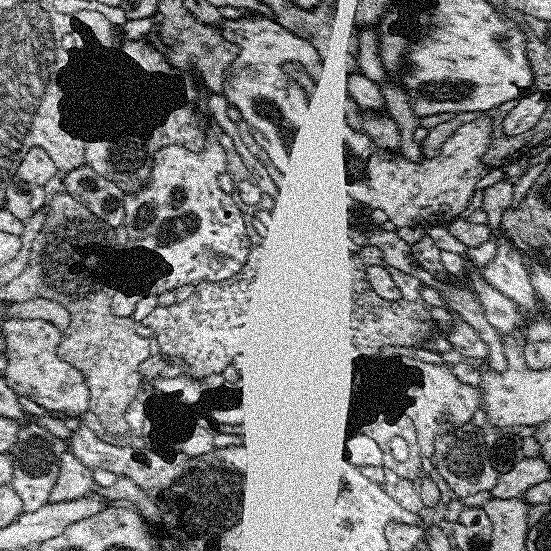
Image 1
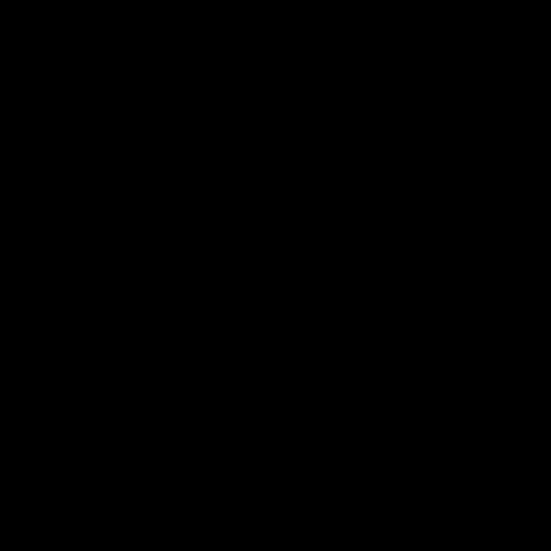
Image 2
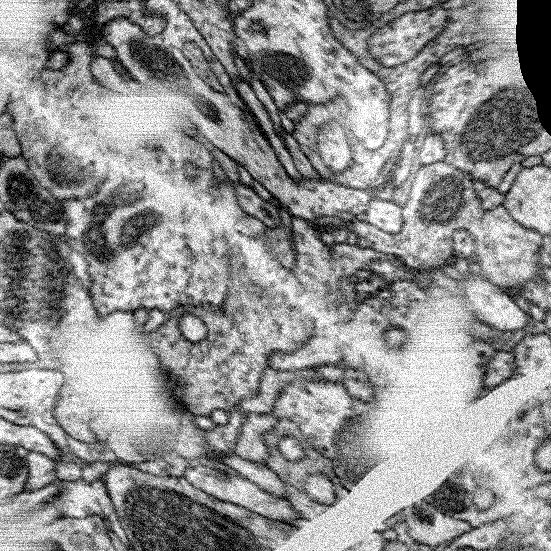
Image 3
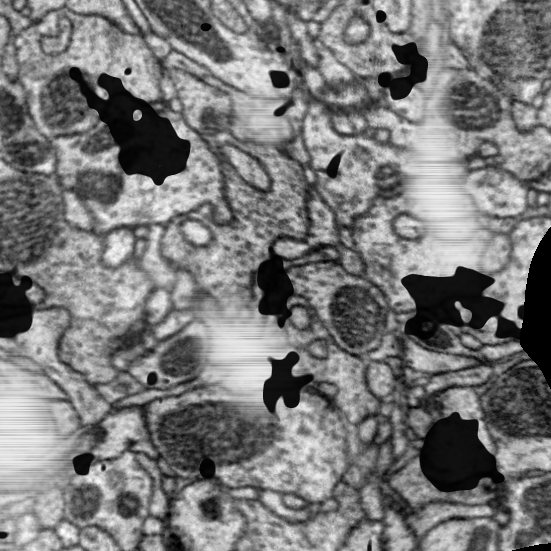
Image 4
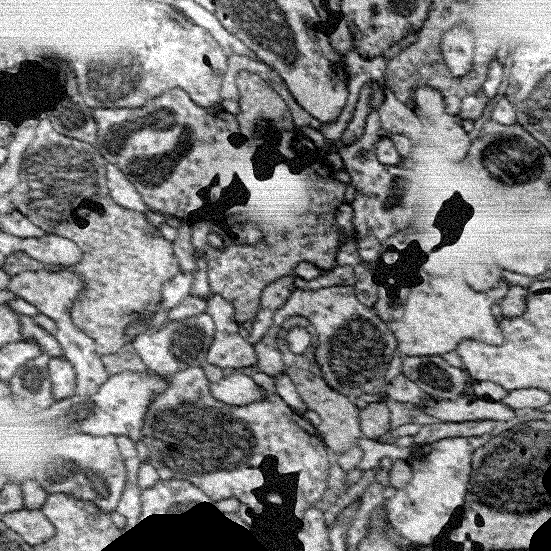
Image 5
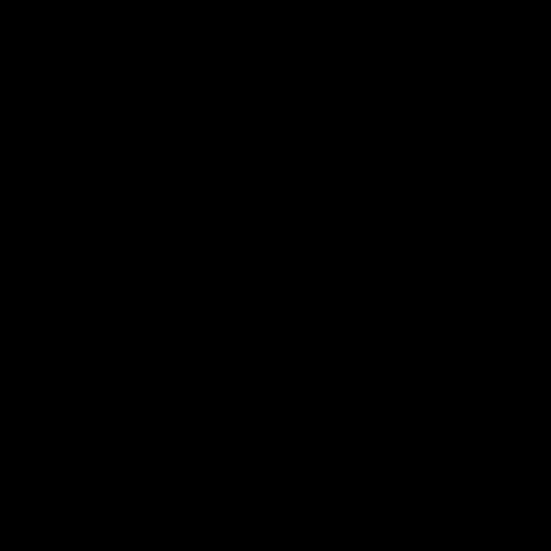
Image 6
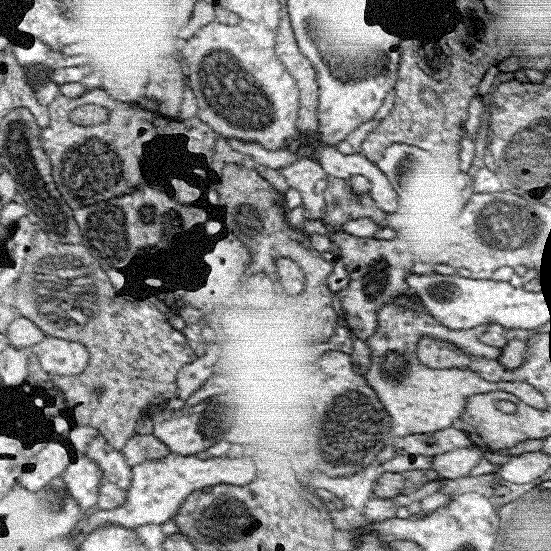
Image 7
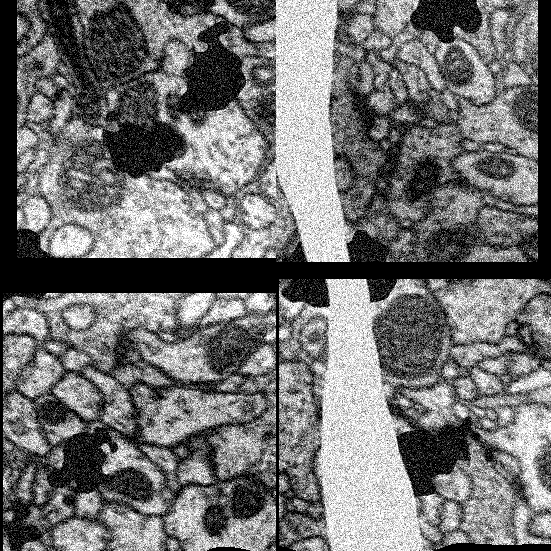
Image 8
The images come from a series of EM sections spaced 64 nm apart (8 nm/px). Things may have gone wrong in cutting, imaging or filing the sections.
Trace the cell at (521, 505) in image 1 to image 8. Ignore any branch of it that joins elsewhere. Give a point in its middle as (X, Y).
(544, 446)

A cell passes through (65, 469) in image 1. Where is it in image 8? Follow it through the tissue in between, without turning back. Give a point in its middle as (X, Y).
(78, 395)

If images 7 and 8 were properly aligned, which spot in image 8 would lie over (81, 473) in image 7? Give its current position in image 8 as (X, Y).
(74, 391)

